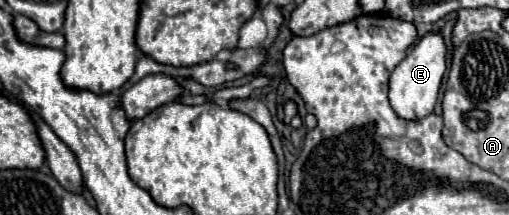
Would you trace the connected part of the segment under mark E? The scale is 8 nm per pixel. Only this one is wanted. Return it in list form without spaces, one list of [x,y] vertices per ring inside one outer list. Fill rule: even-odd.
[[[435,30],[435,32],[427,32],[413,46],[413,50],[407,54],[407,58],[395,68],[395,72],[391,74],[391,82],[389,82],[389,100],[391,100],[393,110],[401,118],[413,120],[413,118],[421,118],[421,116],[433,112],[433,106],[439,96],[441,78],[447,68],[445,60],[447,60],[447,44],[443,40],[443,34],[439,34]]]

